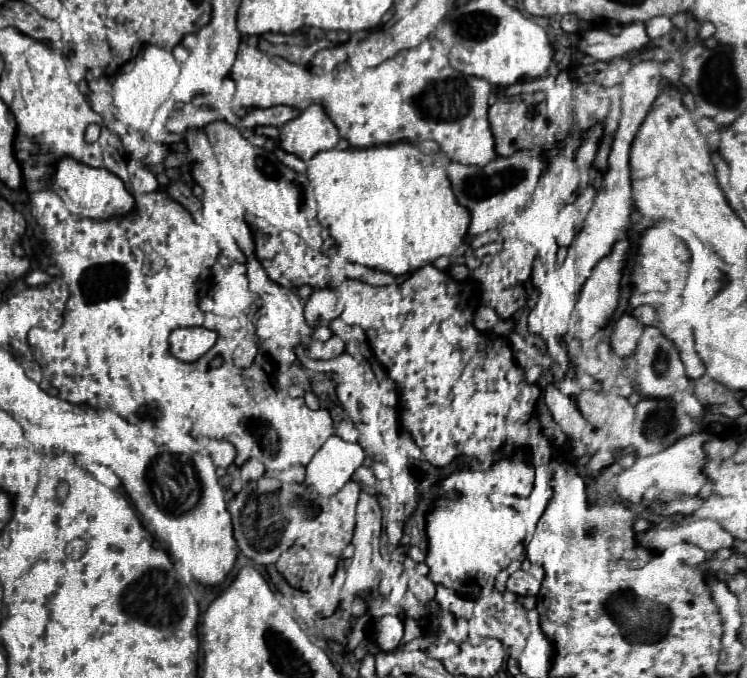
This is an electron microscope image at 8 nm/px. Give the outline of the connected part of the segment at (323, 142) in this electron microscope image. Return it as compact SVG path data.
M318 106L306 108L280 130L280 148L300 160L308 160L322 150L336 148L338 140L338 128L330 118L326 118L326 114L322 114L322 110L318 110Z

